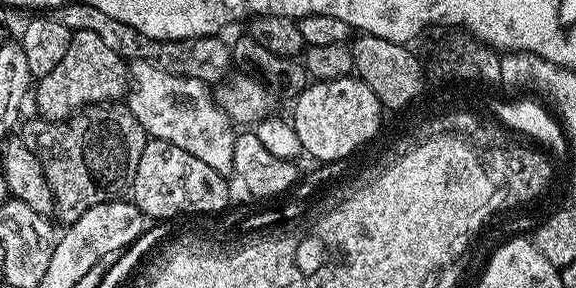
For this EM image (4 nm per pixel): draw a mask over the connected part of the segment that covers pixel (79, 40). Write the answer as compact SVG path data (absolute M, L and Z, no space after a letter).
M78 30L74 33L71 44L67 44L63 60L59 60L59 64L55 64L55 68L51 68L51 72L47 72L47 76L36 83L37 110L41 113L38 115L46 122L64 123L82 113L79 103L127 94L130 86L131 70L126 59L111 52L111 48L107 48L107 44L103 44L95 32Z

